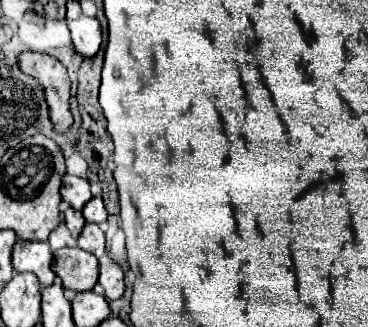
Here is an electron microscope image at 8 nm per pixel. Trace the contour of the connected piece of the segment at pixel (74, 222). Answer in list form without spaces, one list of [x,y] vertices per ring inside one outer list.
[[[68,208],[68,210],[64,212],[64,222],[66,222],[66,226],[70,228],[70,234],[72,234],[74,238],[80,236],[80,232],[82,232],[82,228],[84,228],[84,224],[86,224],[82,212],[72,210],[72,208]]]

